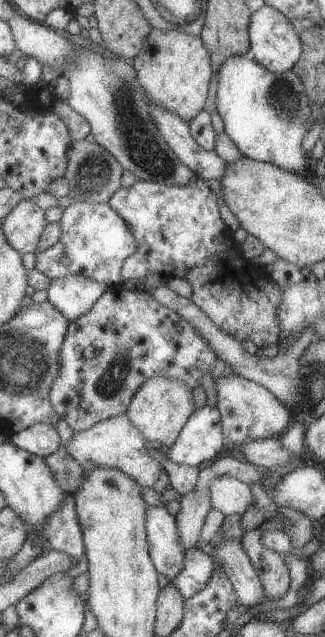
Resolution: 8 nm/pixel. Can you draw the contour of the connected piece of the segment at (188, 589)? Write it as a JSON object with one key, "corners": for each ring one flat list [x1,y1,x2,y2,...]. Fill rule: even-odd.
{"corners":[[197,547,184,551,184,567,171,583,186,600,201,591,209,581,214,570,214,561]]}

